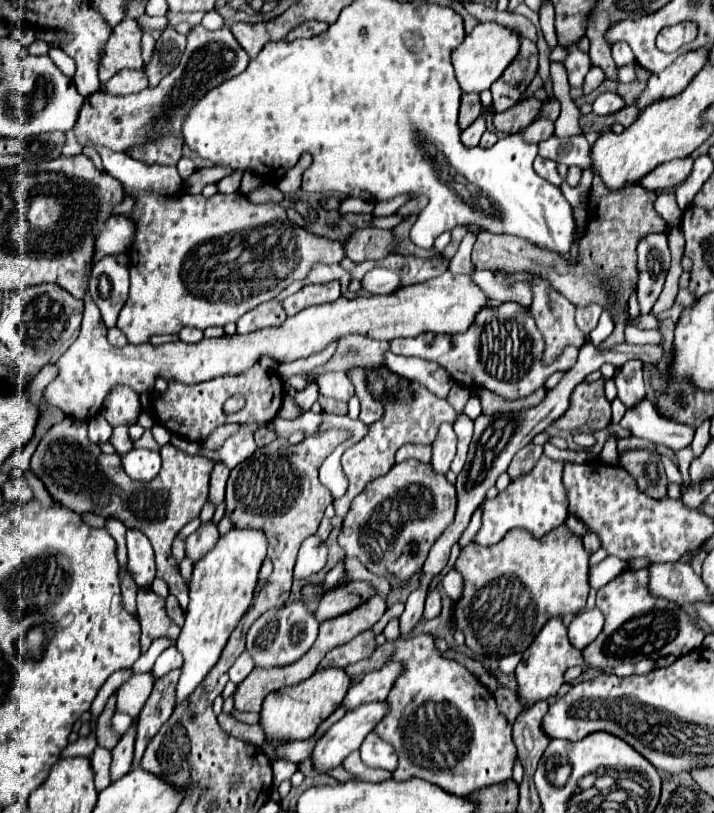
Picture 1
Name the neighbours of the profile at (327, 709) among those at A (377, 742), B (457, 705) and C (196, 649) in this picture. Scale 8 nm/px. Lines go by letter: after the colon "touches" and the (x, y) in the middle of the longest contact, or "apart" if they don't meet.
A: apart
B: touches (348, 675)
C: apart

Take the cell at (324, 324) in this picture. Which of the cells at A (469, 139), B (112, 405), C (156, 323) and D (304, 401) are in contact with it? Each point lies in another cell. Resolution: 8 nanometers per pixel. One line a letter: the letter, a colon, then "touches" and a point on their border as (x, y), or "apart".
A: apart
B: touches (114, 386)
C: touches (138, 344)
D: apart

